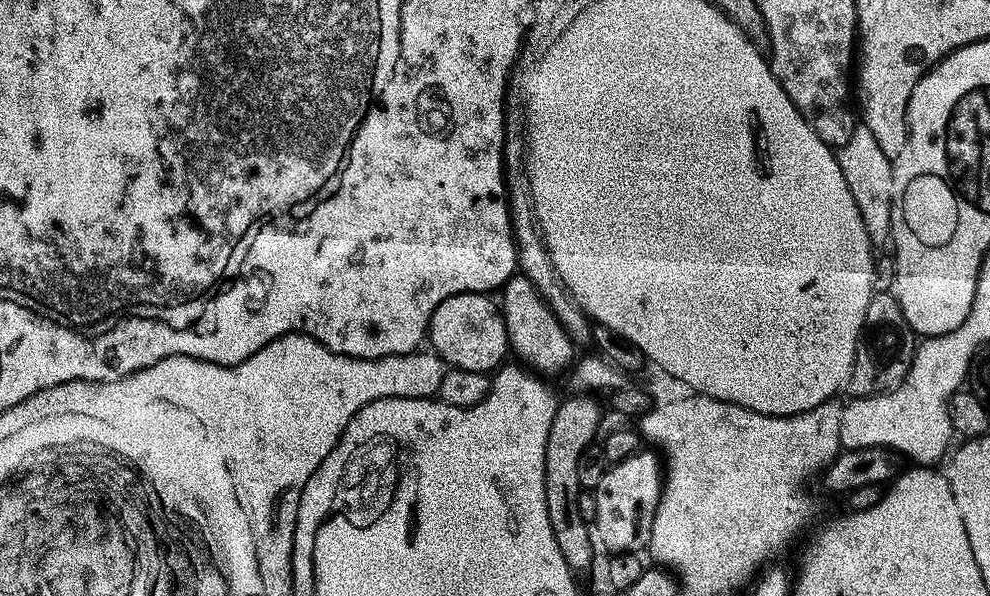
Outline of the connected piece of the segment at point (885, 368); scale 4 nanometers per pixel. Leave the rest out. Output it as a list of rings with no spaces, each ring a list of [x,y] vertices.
[[[873,295],[870,310],[866,314],[864,334],[856,351],[852,377],[846,385],[847,391],[852,391],[853,397],[863,398],[881,396],[902,386],[912,369],[917,347],[918,337],[910,322],[906,322],[906,314],[902,314],[902,306],[895,295]]]

